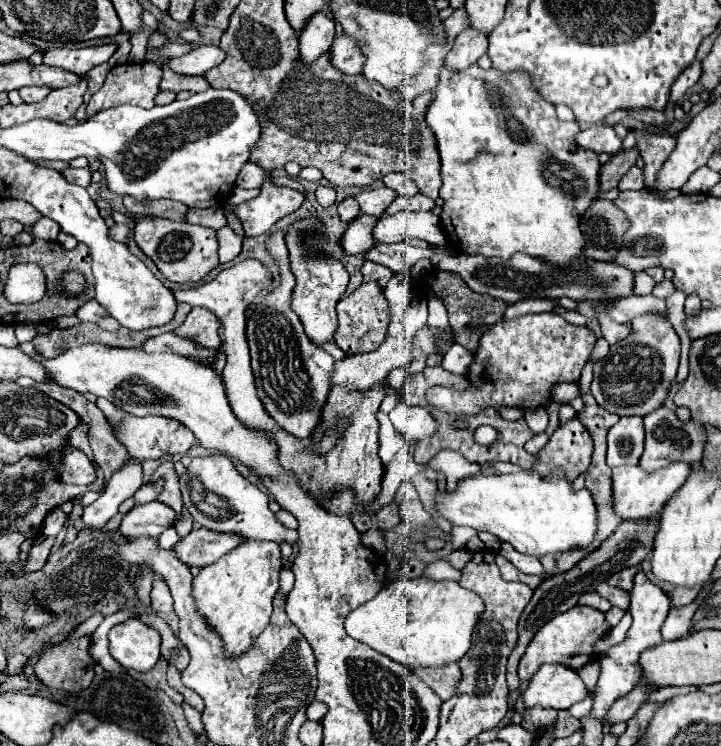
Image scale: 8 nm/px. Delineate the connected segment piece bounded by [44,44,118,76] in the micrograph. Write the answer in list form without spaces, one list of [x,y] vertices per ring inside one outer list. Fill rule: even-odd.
[[[102,44],[94,48],[68,50],[68,48],[50,48],[44,52],[44,64],[58,66],[78,76],[84,76],[90,68],[108,62],[108,58],[116,52],[116,44]]]

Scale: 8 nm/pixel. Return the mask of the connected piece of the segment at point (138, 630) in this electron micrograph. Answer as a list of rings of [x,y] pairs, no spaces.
[[[130,618],[110,630],[110,654],[122,668],[148,672],[160,658],[160,634]]]

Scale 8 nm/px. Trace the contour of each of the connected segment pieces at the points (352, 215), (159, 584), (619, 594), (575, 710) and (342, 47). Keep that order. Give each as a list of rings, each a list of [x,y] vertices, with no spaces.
[[[346,198],[338,204],[338,216],[340,216],[342,222],[348,224],[348,222],[356,220],[356,216],[360,216],[360,206],[356,204],[354,198]]]
[[[154,580],[152,582],[150,600],[152,600],[152,608],[156,612],[172,612],[172,596],[170,596],[164,580]]]
[[[600,584],[596,588],[596,592],[600,596],[604,596],[612,606],[618,606],[622,610],[628,610],[628,606],[630,606],[630,594],[626,590],[620,590],[620,588],[614,588],[614,586],[608,586],[608,584]]]
[[[588,696],[586,700],[574,704],[568,712],[570,712],[574,718],[586,718],[586,716],[590,716],[590,710],[592,710],[592,696]]]
[[[342,34],[332,44],[332,64],[346,74],[360,74],[364,66],[364,56],[360,48],[356,48],[356,42],[348,40],[348,36]]]

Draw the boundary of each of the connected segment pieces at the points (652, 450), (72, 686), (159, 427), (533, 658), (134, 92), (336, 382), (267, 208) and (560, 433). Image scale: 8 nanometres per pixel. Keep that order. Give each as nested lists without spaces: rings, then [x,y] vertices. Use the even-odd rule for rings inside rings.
[[[660,406],[658,410],[644,416],[644,426],[646,426],[646,446],[640,458],[640,468],[644,468],[644,472],[656,472],[676,460],[684,460],[690,466],[700,464],[704,450],[704,426],[700,422],[694,420],[680,422],[674,410]]]
[[[90,636],[64,640],[48,648],[34,672],[42,684],[56,690],[78,694],[86,690],[94,678],[94,660],[88,652]]]
[[[98,398],[96,405],[106,416],[112,434],[116,436],[116,440],[120,444],[126,446],[128,454],[132,454],[134,458],[140,460],[158,460],[166,454],[184,454],[190,450],[190,446],[196,442],[196,438],[192,436],[192,432],[188,428],[184,428],[178,420],[168,420],[164,416],[144,416],[144,418],[136,418],[120,408],[116,408],[112,402],[104,398]]]
[[[574,606],[570,610],[566,610],[564,614],[556,614],[552,620],[548,620],[532,638],[532,642],[528,644],[520,666],[518,666],[518,676],[522,680],[532,678],[538,668],[542,664],[554,664],[554,662],[562,662],[562,664],[570,664],[572,668],[582,668],[586,664],[592,664],[594,660],[594,644],[604,640],[610,632],[610,624],[606,622],[604,614],[596,608],[590,606]]]
[[[150,62],[114,66],[102,88],[86,104],[86,114],[92,116],[98,110],[114,108],[122,104],[134,104],[140,108],[152,108],[158,94],[160,68]]]
[[[386,336],[382,346],[370,354],[354,354],[338,360],[332,370],[332,386],[366,392],[386,380],[392,368],[410,364],[410,342],[404,338]]]
[[[266,178],[260,186],[260,194],[244,204],[226,204],[226,212],[234,212],[248,236],[256,234],[268,234],[272,226],[298,210],[304,202],[304,194],[286,188],[276,186],[270,178]]]
[[[574,418],[560,424],[548,438],[546,446],[536,454],[534,470],[542,476],[548,472],[564,472],[568,480],[576,480],[590,466],[592,436]]]

